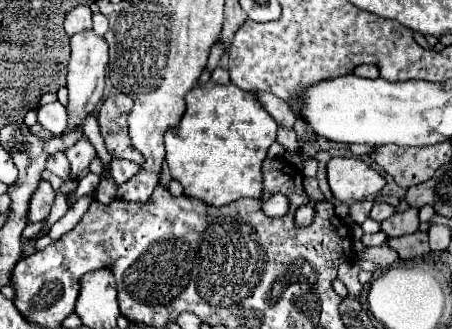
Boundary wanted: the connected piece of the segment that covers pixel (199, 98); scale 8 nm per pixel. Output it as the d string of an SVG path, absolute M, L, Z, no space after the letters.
M208 81L204 85L196 85L186 95L186 113L174 129L168 129L164 133L164 143L166 143L166 163L170 167L170 175L182 183L184 193L188 197L202 199L204 203L210 203L214 207L228 205L242 197L260 199L262 195L260 167L268 153L268 147L276 141L278 131L278 125L274 123L274 119L270 119L270 113L262 107L264 105L254 93L246 93L234 83L218 85L214 81Z

